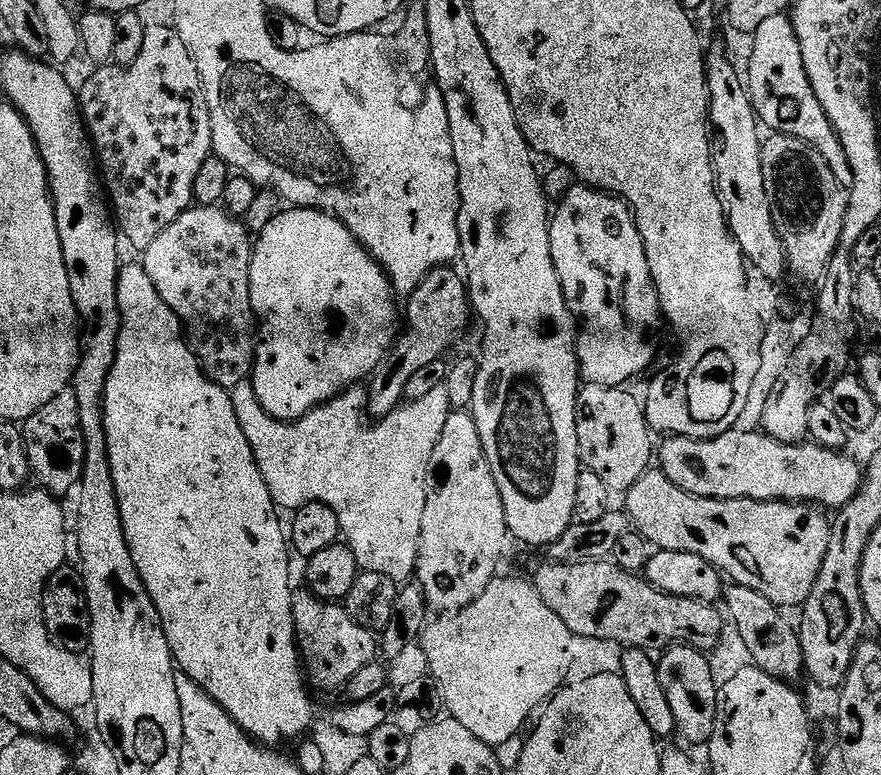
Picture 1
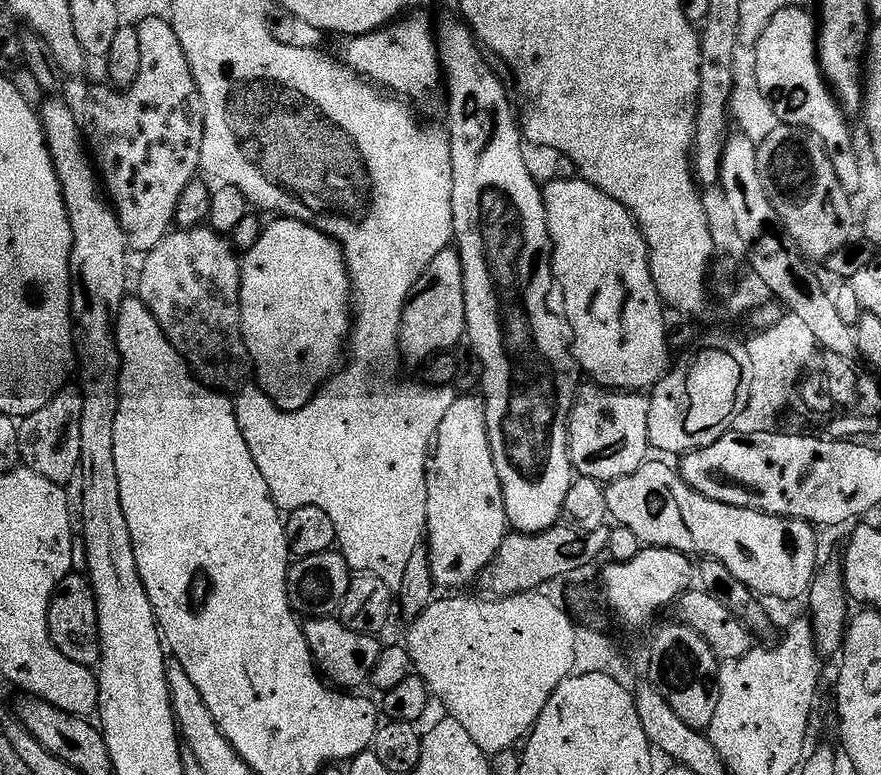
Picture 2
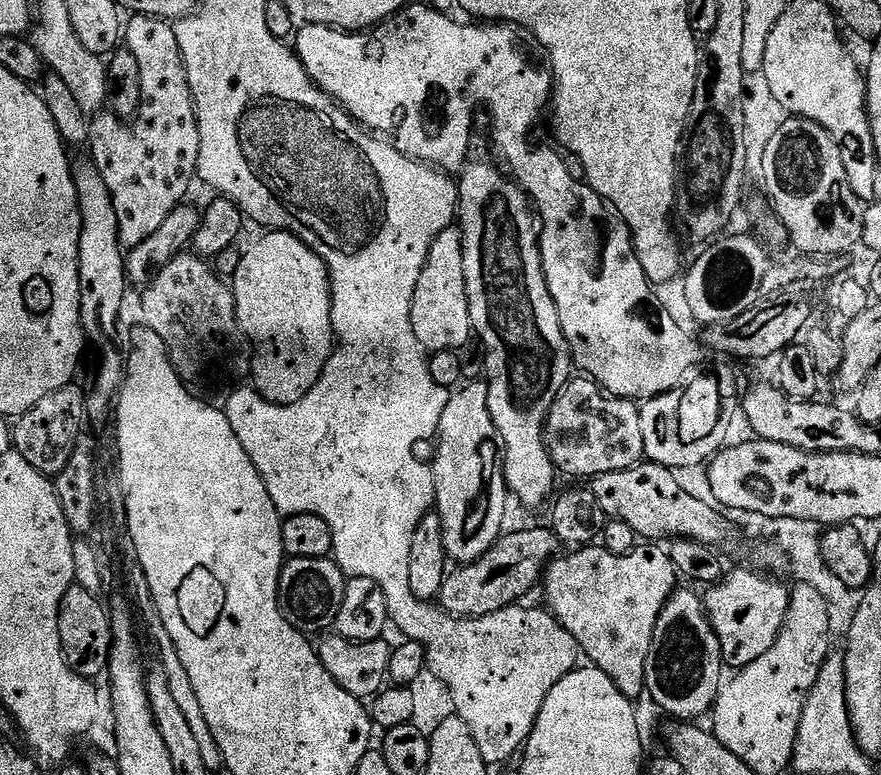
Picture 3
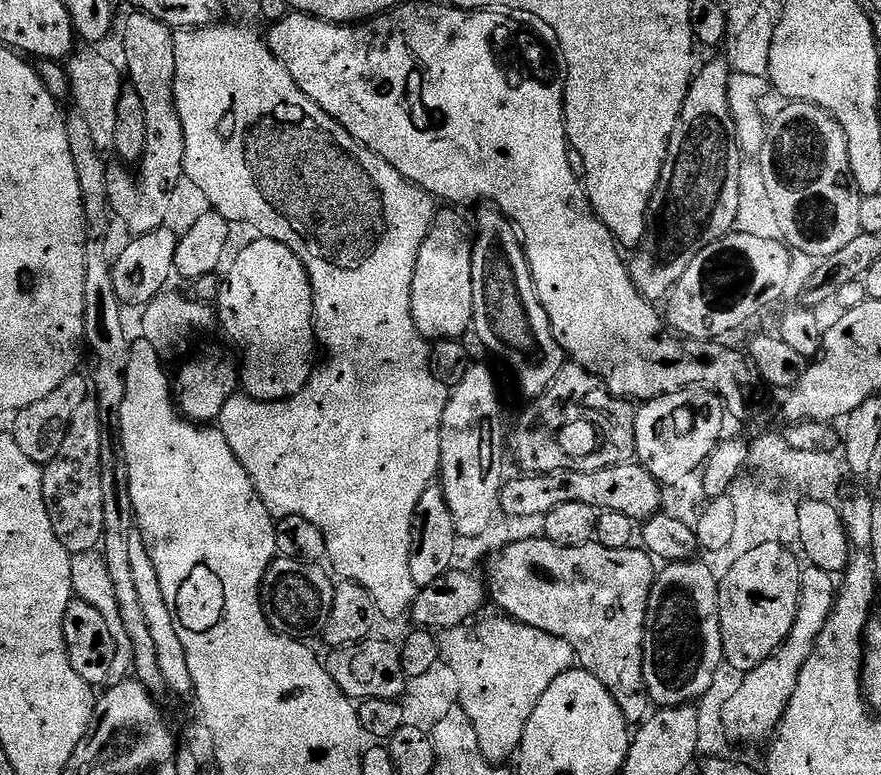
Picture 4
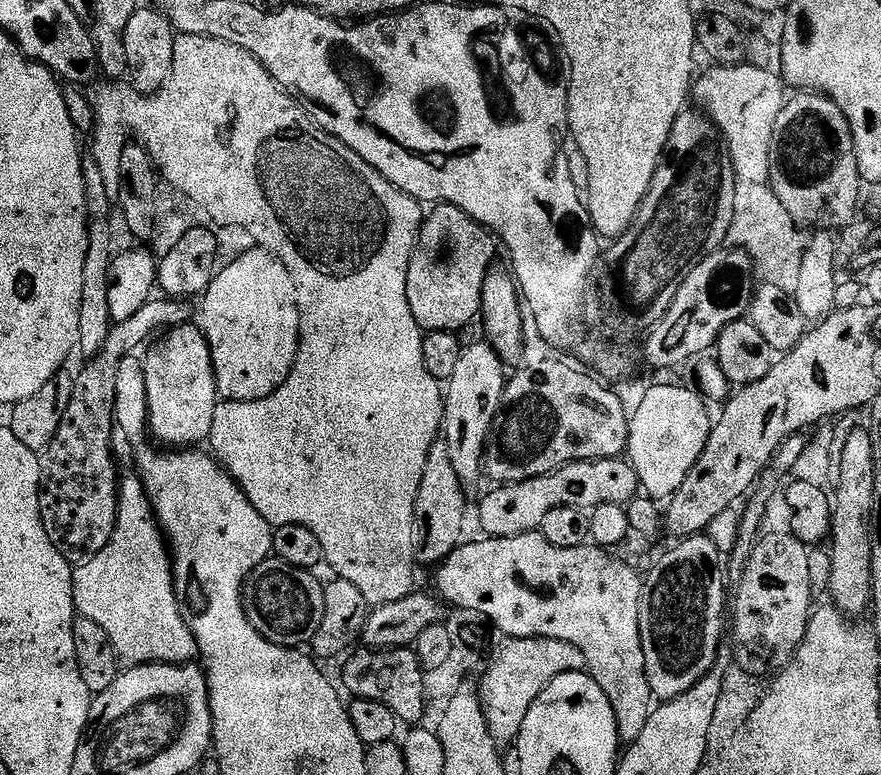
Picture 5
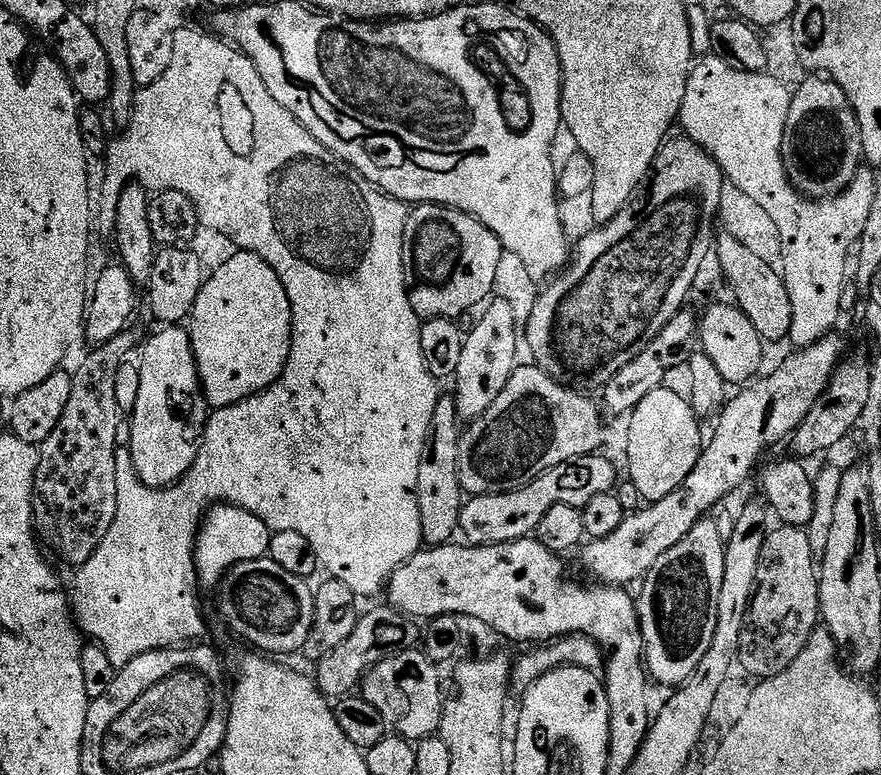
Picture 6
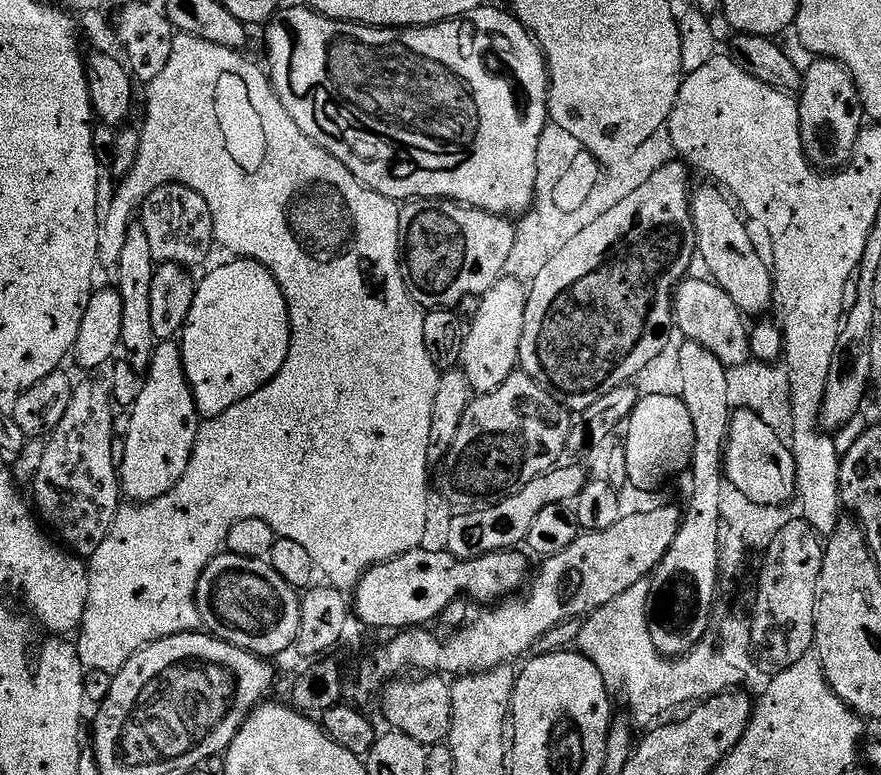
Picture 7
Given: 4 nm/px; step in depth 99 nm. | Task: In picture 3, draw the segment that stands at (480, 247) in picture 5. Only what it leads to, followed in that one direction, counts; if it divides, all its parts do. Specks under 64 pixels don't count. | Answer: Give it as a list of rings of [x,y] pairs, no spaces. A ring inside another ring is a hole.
[[[446,227],[440,231],[438,238],[434,238],[422,274],[412,292],[410,322],[414,338],[425,350],[457,350],[456,348],[462,347],[468,339],[473,339],[459,227]]]

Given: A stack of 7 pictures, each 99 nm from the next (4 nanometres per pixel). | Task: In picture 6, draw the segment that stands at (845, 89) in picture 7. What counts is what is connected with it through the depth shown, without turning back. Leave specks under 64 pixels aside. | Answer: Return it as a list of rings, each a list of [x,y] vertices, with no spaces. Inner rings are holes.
[[[808,78],[804,88],[792,92],[790,114],[786,118],[786,130],[782,138],[782,154],[784,169],[796,191],[809,198],[827,198],[836,196],[848,187],[848,183],[856,177],[864,160],[864,143],[860,133],[860,123],[842,90],[827,78]]]

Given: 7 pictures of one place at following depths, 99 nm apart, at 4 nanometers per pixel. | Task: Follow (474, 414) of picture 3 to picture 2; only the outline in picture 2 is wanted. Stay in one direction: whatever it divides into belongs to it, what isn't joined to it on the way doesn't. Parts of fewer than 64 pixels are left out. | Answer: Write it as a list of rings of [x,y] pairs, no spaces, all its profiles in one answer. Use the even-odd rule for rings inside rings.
[[[476,394],[457,395],[454,406],[450,406],[450,410],[446,410],[446,418],[442,418],[442,426],[438,426],[434,451],[428,462],[426,547],[433,581],[444,588],[464,588],[471,580],[473,583],[480,571],[492,561],[494,554],[498,554],[498,546],[502,546],[509,532],[502,486],[498,482],[498,470],[494,466],[494,454],[490,450],[483,399]]]

